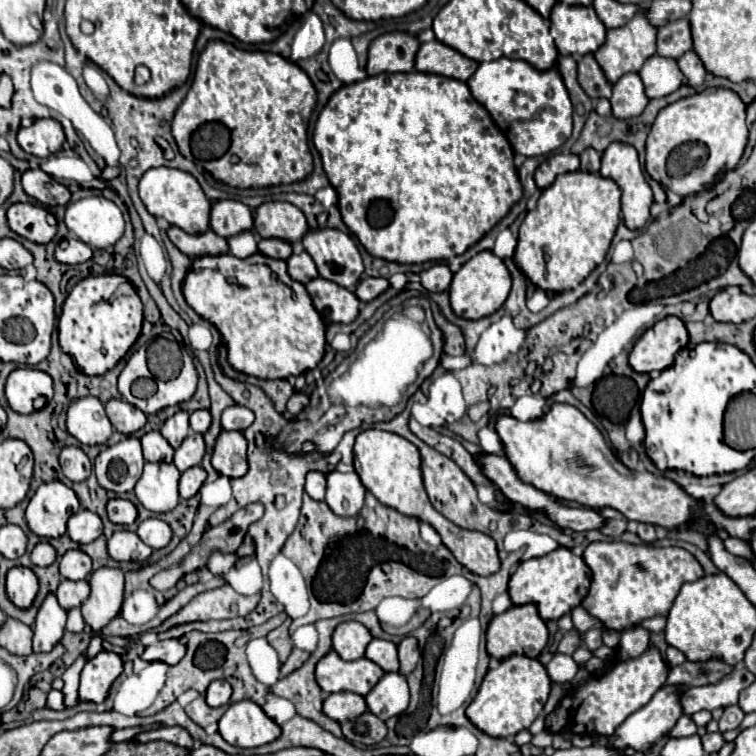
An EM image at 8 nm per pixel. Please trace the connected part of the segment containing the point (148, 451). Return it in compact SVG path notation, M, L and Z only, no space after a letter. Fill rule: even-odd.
M159 431L145 433L141 437L141 445L143 445L145 461L151 461L151 463L173 463L173 453L175 451L173 451L169 441Z

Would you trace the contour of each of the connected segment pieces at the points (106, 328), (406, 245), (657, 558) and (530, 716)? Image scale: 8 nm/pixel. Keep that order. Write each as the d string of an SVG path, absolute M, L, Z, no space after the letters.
M87 277L79 281L65 299L63 313L59 317L59 343L85 375L103 375L113 369L137 341L141 333L141 321L141 299L125 277Z
M379 73L375 77L367 77L363 81L357 81L353 85L343 85L337 89L323 111L317 117L315 131L313 131L313 143L323 159L325 173L331 181L331 185L339 191L339 211L343 215L345 225L351 233L357 235L361 245L373 255L381 257L385 261L397 261L397 263L425 263L425 261L445 261L453 255L465 253L473 243L477 243L493 225L497 225L513 203L517 203L523 195L517 169L513 163L513 149L509 141L505 141L505 135L497 129L493 119L489 117L489 111L473 99L469 93L467 83L433 75L433 73Z
M595 541L585 549L583 559L589 565L589 569L593 571L593 575L591 575L589 593L581 605L593 617L601 619L605 623L605 627L615 629L615 631L629 629L629 627L641 623L643 619L651 619L655 615L667 615L667 611L671 609L671 603L675 601L675 595L679 593L679 587L685 581L697 581L699 577L705 575L701 565L697 563L697 559L681 547L655 547L655 545L647 545L647 543L631 545L631 543L623 543L623 541Z
M511 655L501 659L497 669L489 669L477 697L467 707L467 717L483 733L491 737L511 737L527 729L535 717L543 711L543 705L551 691L551 677L539 659L527 655Z

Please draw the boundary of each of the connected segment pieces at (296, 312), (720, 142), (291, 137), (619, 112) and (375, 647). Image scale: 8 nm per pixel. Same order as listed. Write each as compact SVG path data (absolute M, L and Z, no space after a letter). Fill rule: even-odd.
M229 253L195 257L183 281L183 295L199 317L219 329L227 345L229 363L245 375L259 379L289 379L313 369L325 355L325 321L313 307L305 285L289 277L287 263L281 259L271 259L263 253L253 253L247 259Z
M707 87L705 91L699 91L695 95L683 97L671 105L667 105L657 115L657 119L651 127L651 133L647 137L645 167L647 167L649 175L653 179L657 179L663 189L671 189L681 197L709 189L711 185L715 185L719 181L719 177L723 173L731 171L739 163L739 159L745 151L745 145L747 145L745 117L747 117L747 105L741 101L741 97L735 91L725 89L725 87Z
M215 39L209 41L203 53L199 55L193 85L187 97L183 99L183 103L179 105L179 109L175 111L171 129L181 155L187 159L193 159L195 155L197 161L205 161L201 165L221 183L233 187L253 187L253 189L281 185L281 183L295 183L295 181L303 181L313 171L313 157L307 145L307 123L315 107L315 101L317 101L317 91L313 83L309 81L307 73L293 61L269 51L243 51L231 43Z
M627 73L613 85L611 107L617 119L629 119L641 115L647 103L649 97L645 95L645 87L639 73Z
M373 639L365 653L367 659L375 661L383 671L399 671L399 657L397 645L385 639Z

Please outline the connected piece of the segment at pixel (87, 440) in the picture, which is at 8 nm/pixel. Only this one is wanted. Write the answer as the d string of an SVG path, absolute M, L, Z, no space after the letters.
M81 397L69 405L67 431L83 445L103 445L113 433L105 405L97 397Z

